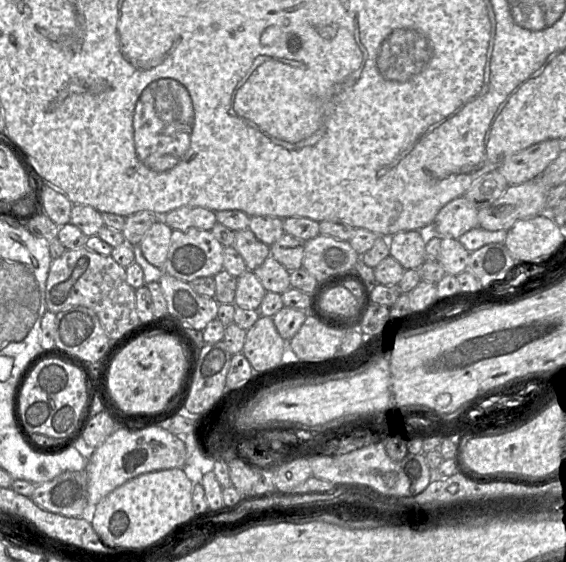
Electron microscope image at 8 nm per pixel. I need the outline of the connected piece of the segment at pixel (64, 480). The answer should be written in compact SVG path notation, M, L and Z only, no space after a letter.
M64 471L50 481L36 485L32 501L44 510L66 517L88 515L87 474L84 471Z

